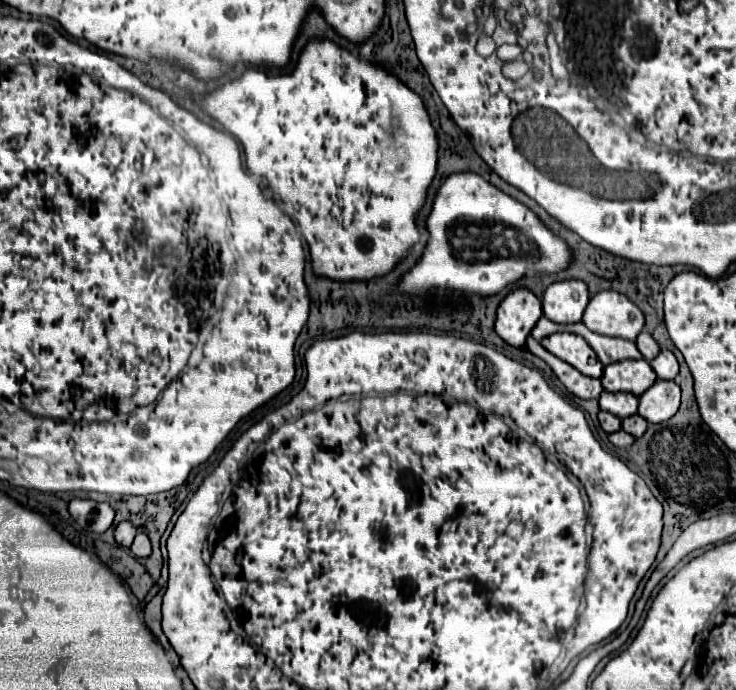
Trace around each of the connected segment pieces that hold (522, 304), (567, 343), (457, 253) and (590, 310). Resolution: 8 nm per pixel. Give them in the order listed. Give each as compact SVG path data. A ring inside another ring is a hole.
M514 290L498 308L496 334L514 348L526 348L526 338L542 314L542 302L530 290Z
M568 332L554 334L542 340L542 346L586 376L600 378L604 372L604 366L598 364L598 358L594 356L594 352L590 352L590 346L580 336Z
M474 172L444 178L426 216L428 242L418 262L400 276L398 292L426 296L430 290L460 290L494 296L520 282L528 272L558 274L566 270L574 252L528 206L504 194Z
M604 290L590 300L582 322L596 334L618 336L634 342L644 328L644 314L624 294Z

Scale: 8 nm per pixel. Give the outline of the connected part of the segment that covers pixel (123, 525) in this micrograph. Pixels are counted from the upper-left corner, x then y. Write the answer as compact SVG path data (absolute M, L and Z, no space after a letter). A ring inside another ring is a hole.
M118 522L118 524L114 526L114 538L116 538L116 542L118 542L120 546L124 546L124 548L128 548L128 546L132 544L136 532L138 532L138 530L136 530L130 522Z

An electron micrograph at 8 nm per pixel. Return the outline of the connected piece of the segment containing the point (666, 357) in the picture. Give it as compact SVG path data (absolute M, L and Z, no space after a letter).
M662 350L654 360L650 360L650 366L660 380L674 380L678 376L678 360L672 352Z

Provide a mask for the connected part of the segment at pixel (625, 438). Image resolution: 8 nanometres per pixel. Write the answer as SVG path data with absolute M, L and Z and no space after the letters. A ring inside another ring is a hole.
M622 430L610 434L608 438L610 438L610 442L612 442L616 448L628 448L628 446L632 446L632 442L634 442L634 438L632 438L630 434L622 432Z

